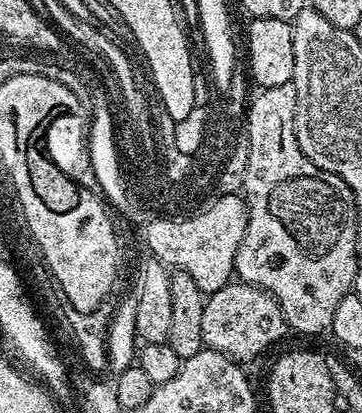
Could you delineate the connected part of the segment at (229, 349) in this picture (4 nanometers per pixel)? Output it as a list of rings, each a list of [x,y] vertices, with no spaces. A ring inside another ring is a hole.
[[[230,282],[205,299],[202,310],[204,347],[218,350],[237,362],[245,362],[244,360],[262,355],[288,331],[288,323],[276,299],[254,284]]]

